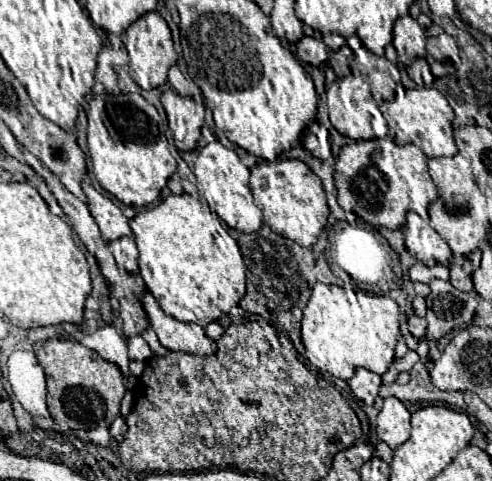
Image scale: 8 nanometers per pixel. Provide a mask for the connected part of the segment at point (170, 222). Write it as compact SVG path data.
M171 194L159 206L137 214L131 222L133 238L139 248L139 274L145 280L149 292L155 296L161 310L179 322L195 322L207 326L229 314L233 306L245 296L245 264L237 242L229 236L217 216L205 212L201 200L189 194Z

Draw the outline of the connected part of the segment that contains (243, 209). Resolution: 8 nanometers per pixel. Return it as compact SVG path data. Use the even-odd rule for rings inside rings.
M211 142L205 148L201 148L195 166L193 166L193 174L197 178L197 188L199 193L207 198L209 208L233 230L239 232L257 232L257 228L261 228L261 210L253 204L253 196L251 196L251 188L249 188L249 168L241 164L239 156L225 148L221 142Z

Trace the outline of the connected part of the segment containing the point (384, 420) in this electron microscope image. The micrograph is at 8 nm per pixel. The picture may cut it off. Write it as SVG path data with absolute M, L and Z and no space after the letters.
M385 398L385 404L377 416L377 436L395 450L409 438L409 418L411 414L401 400Z

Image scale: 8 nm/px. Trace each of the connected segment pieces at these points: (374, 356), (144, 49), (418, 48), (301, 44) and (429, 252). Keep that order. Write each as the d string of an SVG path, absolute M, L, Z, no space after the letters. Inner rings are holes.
M341 267L329 268L339 278L339 284L331 285L338 286L317 282L307 306L303 308L301 340L307 350L307 360L321 374L327 372L343 380L349 380L355 374L355 368L367 368L371 372L385 374L395 358L395 344L399 338L397 302L371 292L363 292L346 271L338 271L343 270Z
M147 12L139 20L135 20L123 34L125 48L129 52L129 72L131 78L143 88L151 90L167 82L167 72L177 62L177 52L173 48L172 34L167 22L159 12Z
M409 14L397 18L393 28L393 46L403 66L411 64L415 58L425 56L425 40L427 36L417 20L413 20Z
M303 36L299 42L297 42L297 56L301 62L307 62L307 64L313 64L313 66L319 66L327 60L329 52L327 52L327 46L315 38L309 38L309 36Z
M415 212L407 214L405 246L411 256L415 256L427 266L435 266L439 262L443 264L453 256L447 242L427 222L423 222L421 216Z

